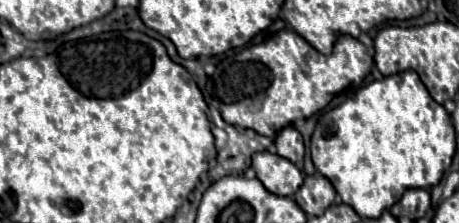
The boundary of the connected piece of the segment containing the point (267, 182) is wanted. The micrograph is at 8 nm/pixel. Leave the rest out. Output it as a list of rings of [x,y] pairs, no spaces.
[[[269,151],[255,153],[251,167],[255,169],[263,187],[273,195],[291,197],[303,183],[301,171],[291,161]]]

